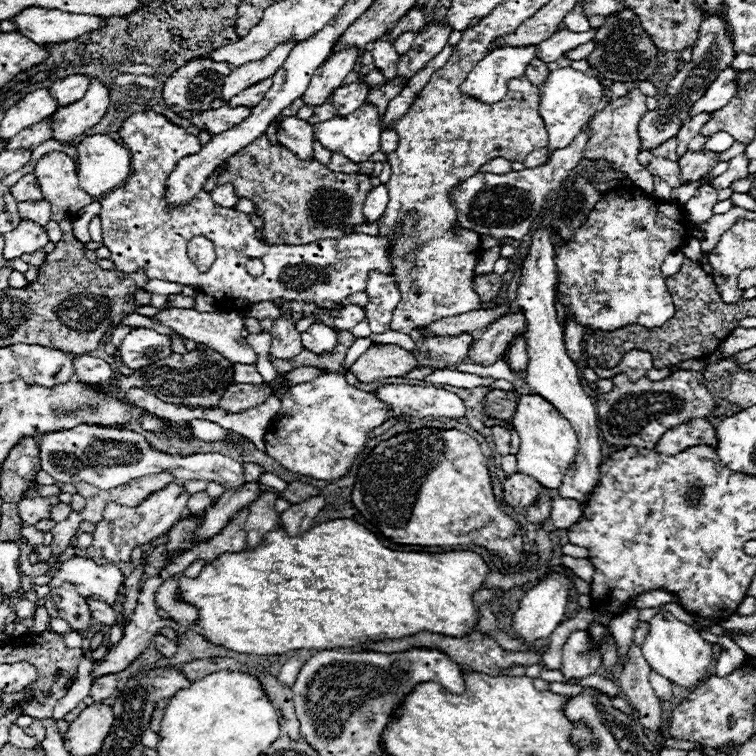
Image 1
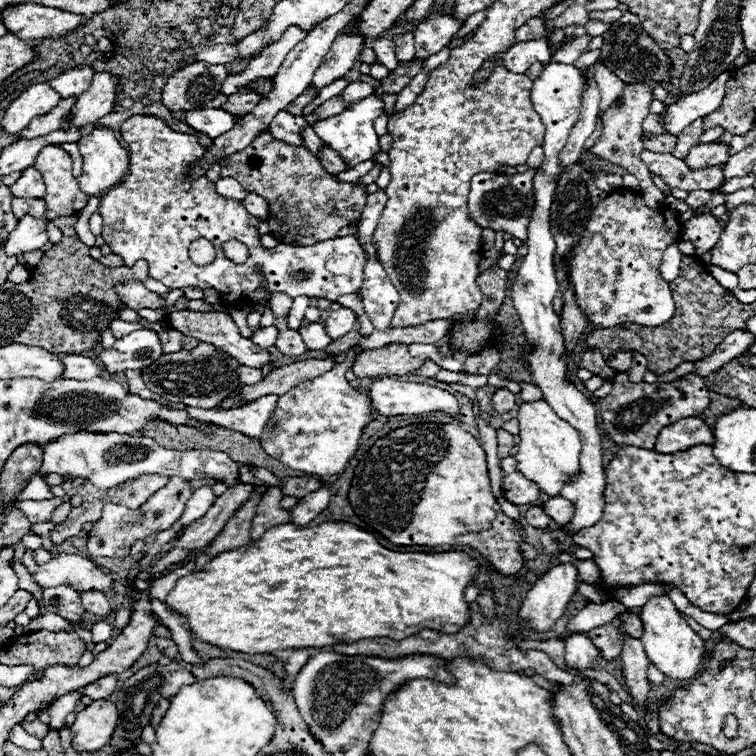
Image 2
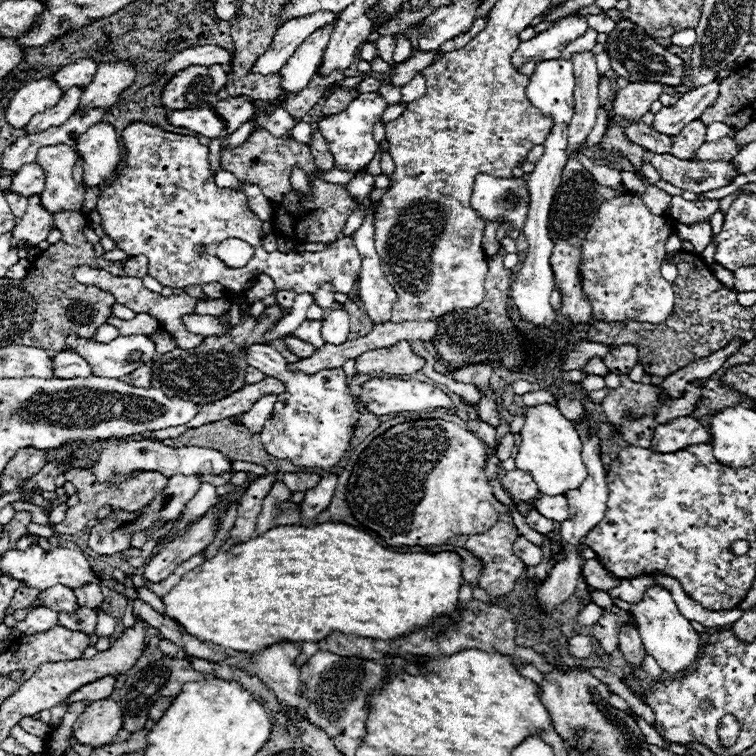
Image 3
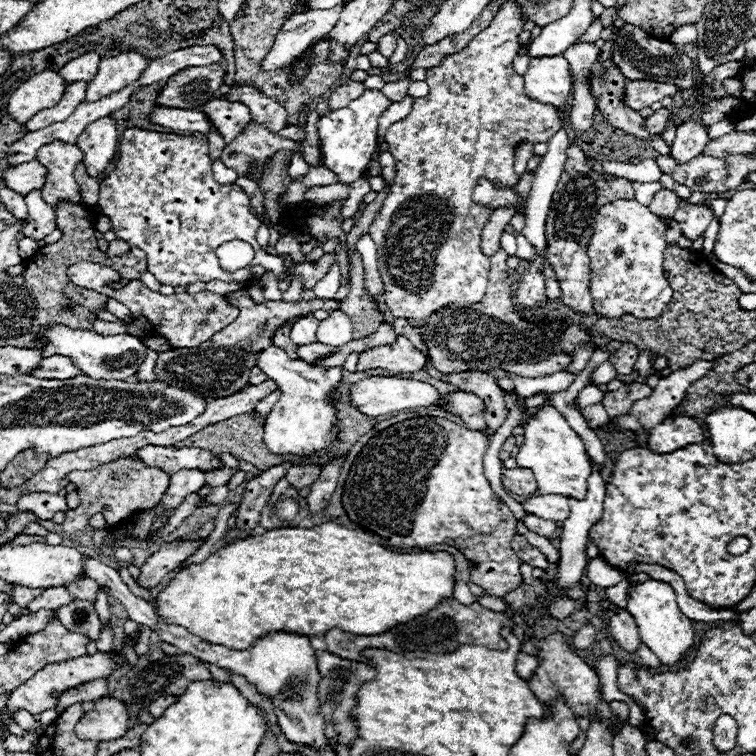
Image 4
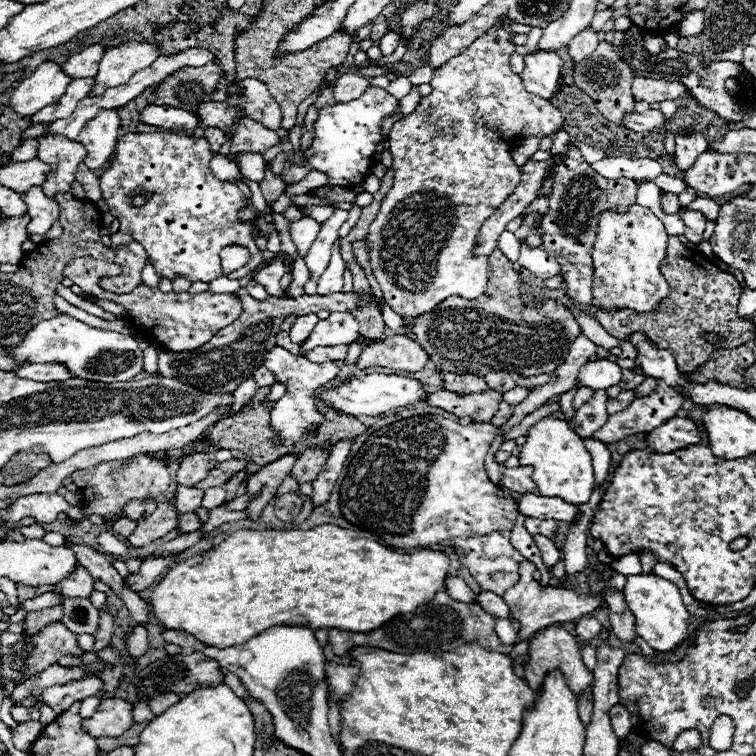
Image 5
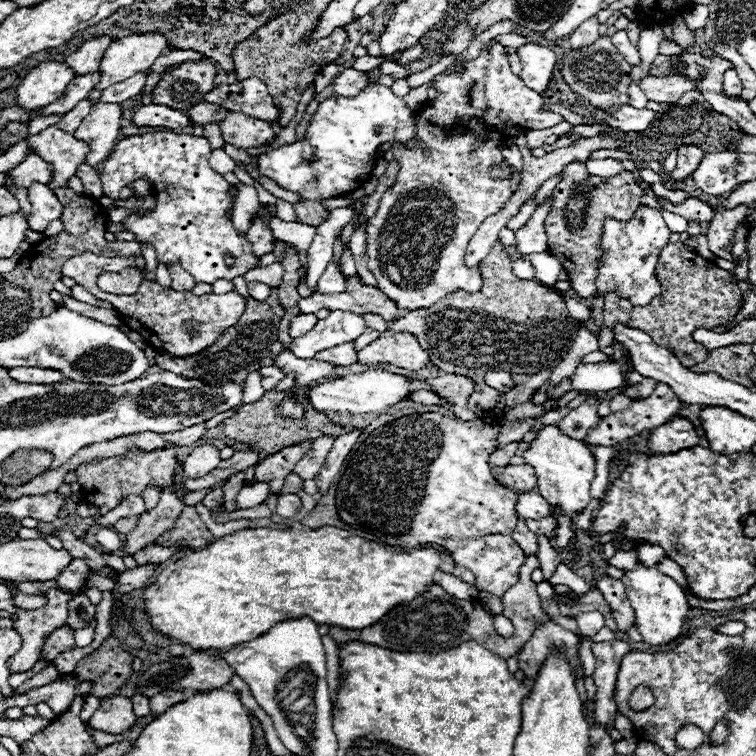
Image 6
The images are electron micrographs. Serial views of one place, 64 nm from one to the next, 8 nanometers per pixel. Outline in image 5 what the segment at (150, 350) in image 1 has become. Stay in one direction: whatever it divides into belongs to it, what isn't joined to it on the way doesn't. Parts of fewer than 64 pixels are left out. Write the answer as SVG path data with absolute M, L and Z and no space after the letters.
M58 314L50 320L42 320L30 332L26 332L24 340L14 346L4 346L16 362L28 364L46 364L60 362L66 364L74 378L94 380L94 382L128 382L144 370L142 350L138 348L132 336L124 336L114 330L98 330L92 328L68 314Z

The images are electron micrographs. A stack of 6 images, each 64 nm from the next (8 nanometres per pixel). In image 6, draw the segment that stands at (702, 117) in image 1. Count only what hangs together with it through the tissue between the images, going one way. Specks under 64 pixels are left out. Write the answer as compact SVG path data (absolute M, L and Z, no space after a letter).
M680 146L676 170L668 172L666 180L670 180L672 184L678 184L678 182L684 182L686 178L690 178L694 174L694 168L698 168L702 156L704 156L704 152L698 146Z

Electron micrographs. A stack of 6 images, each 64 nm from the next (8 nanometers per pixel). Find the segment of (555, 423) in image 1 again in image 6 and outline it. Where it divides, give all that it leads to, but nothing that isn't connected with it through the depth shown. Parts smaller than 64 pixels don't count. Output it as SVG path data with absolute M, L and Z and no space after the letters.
M546 426L546 428L540 430L538 438L532 442L532 448L528 452L524 452L524 460L526 460L526 464L532 464L534 470L536 470L538 492L552 504L552 508L556 508L554 514L552 514L556 518L556 522L558 522L558 528L556 528L556 548L572 552L574 546L576 546L576 532L578 532L576 524L572 522L572 516L580 514L590 504L590 484L592 484L592 480L596 476L596 460L594 460L592 452L580 440L562 436L556 426Z

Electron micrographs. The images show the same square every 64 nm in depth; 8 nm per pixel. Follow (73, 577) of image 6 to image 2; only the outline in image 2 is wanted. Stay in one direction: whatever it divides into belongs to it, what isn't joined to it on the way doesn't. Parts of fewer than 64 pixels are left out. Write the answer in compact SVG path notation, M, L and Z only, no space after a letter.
M90 590L90 592L82 592L80 594L82 596L82 606L88 610L88 612L92 612L94 616L100 616L100 618L106 618L108 614L110 614L110 602L108 602L108 598L102 594L102 592L98 592L98 590Z

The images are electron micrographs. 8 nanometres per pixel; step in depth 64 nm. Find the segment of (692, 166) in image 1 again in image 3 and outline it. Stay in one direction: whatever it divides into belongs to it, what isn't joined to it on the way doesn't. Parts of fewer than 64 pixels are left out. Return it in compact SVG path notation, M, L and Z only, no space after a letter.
M724 136L716 142L702 144L692 160L732 160L742 148L732 136Z

